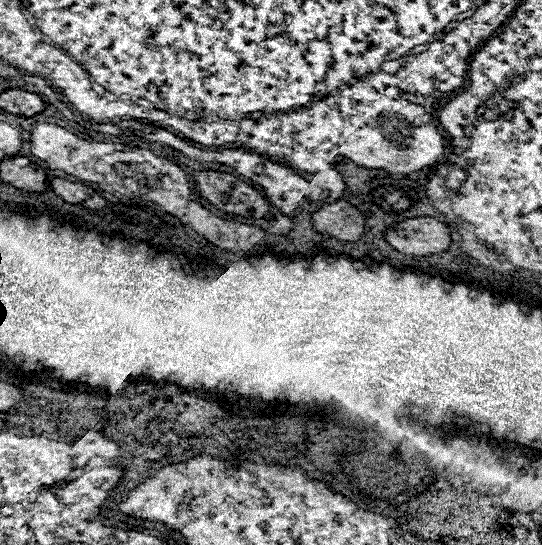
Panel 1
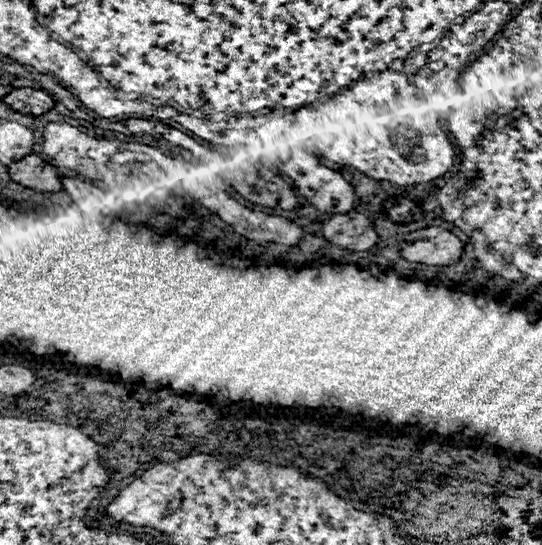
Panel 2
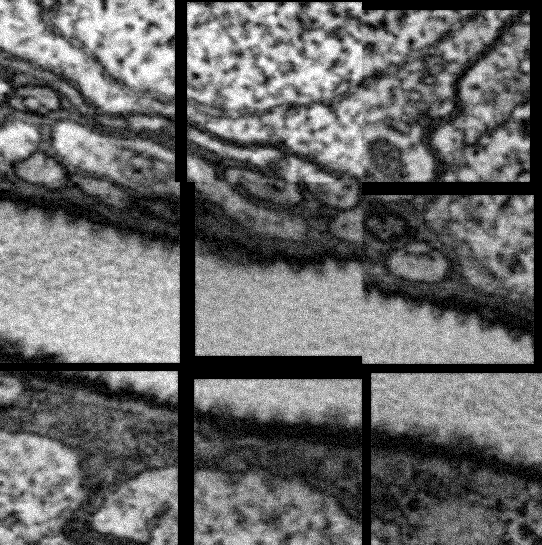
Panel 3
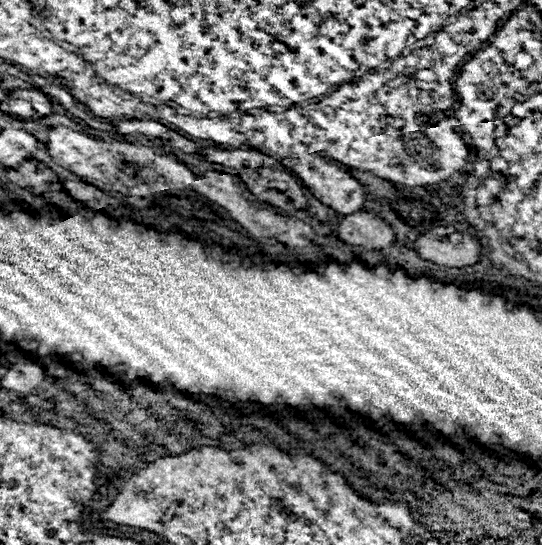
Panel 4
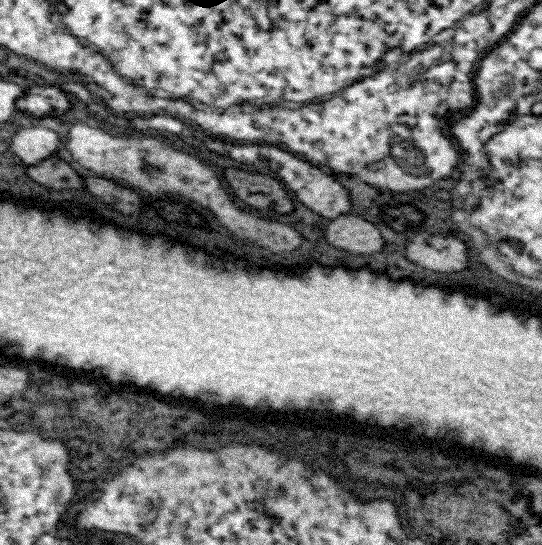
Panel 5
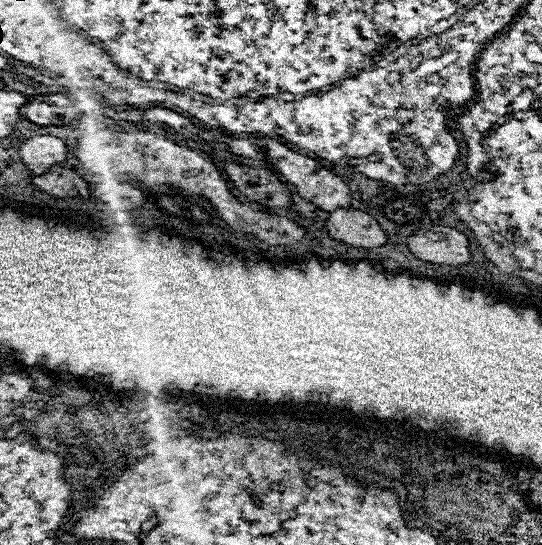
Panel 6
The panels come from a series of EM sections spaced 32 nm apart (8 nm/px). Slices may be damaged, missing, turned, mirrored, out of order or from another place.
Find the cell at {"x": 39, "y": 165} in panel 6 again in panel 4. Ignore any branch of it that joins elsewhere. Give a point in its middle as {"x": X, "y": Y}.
{"x": 12, "y": 147}

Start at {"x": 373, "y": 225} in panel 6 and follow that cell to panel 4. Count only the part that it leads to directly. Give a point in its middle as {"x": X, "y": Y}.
{"x": 365, "y": 230}

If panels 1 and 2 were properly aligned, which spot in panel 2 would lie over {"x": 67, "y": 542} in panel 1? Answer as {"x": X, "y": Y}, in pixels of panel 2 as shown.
{"x": 59, "y": 544}

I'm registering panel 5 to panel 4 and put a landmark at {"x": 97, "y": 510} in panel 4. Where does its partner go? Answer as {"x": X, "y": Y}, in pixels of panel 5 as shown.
{"x": 81, "y": 514}

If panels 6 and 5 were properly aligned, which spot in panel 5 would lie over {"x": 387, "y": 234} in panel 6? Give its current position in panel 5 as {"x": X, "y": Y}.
{"x": 389, "y": 241}

